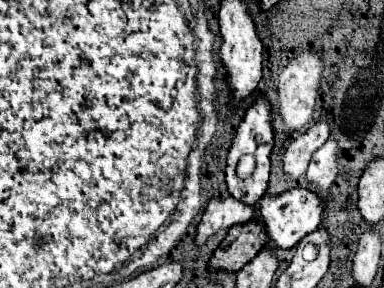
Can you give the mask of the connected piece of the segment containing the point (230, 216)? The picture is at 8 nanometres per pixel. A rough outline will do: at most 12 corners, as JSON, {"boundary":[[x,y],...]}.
{"boundary":[[233,197],[209,201],[197,245],[219,229],[253,219],[255,209]]}

